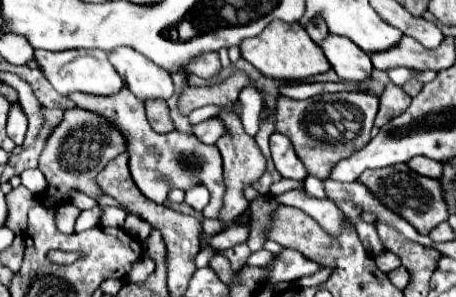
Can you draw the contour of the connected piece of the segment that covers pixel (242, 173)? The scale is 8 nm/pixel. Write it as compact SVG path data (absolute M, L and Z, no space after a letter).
M225 111L219 117L227 125L227 133L217 141L217 147L219 147L221 157L223 157L223 177L225 177L225 187L227 187L225 203L223 203L223 209L219 213L219 219L225 223L231 223L237 215L241 215L249 207L249 201L245 197L245 187L253 185L265 173L265 157L261 155L255 139L245 133L241 119L237 115Z

